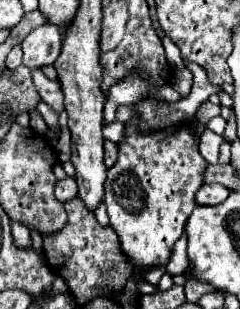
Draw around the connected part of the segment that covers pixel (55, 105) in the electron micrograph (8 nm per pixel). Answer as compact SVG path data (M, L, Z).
M33 70L33 82L41 100L49 104L57 114L63 112L63 90L61 90L59 80L49 80L43 76L41 70Z

